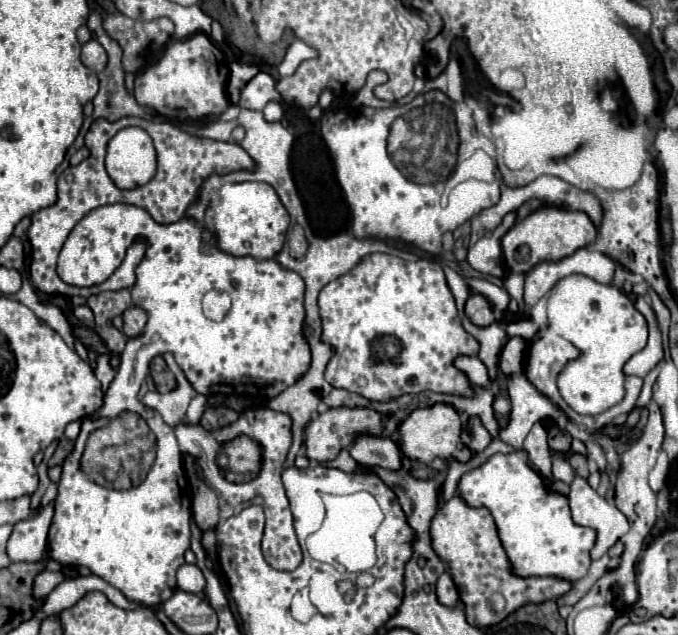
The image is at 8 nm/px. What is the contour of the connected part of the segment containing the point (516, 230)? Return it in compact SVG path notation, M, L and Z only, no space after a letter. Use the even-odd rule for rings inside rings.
M543 206L543 208L535 210L535 212L531 212L523 222L517 222L503 236L501 246L503 246L505 270L525 274L539 262L563 260L563 256L571 256L571 252L593 244L595 238L597 238L597 228L595 228L595 224L591 222L591 218L585 212L571 212L571 210L559 210L555 206ZM513 256L519 256L519 258L513 258Z

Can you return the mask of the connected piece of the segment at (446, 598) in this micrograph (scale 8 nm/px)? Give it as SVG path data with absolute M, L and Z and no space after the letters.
M447 572L443 576L439 576L439 580L435 584L435 592L437 592L439 604L443 604L443 606L455 606L459 602L457 588L455 588L455 584Z

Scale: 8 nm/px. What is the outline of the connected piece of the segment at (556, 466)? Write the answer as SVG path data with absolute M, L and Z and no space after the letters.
M561 456L553 458L553 478L561 480L565 484L571 484L571 480L575 478L575 474L573 474L573 468L569 466L567 458L561 458Z

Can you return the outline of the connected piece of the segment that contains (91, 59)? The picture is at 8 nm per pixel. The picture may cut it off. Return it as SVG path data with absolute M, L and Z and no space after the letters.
M91 38L91 40L83 46L83 50L81 50L81 60L83 60L83 64L85 64L87 68L91 68L91 70L95 70L95 72L101 72L101 70L105 68L105 64L107 64L107 54L105 54L103 46L101 46L97 40Z

